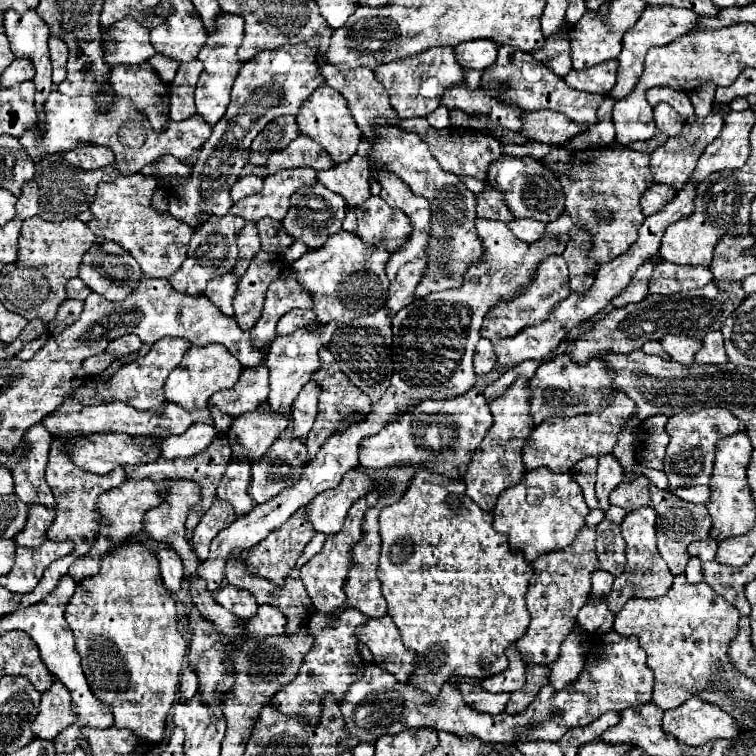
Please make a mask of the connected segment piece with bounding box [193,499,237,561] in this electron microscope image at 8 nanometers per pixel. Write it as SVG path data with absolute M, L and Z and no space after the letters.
M215 499L211 509L203 515L203 519L199 521L199 525L193 531L193 549L201 561L207 559L207 555L209 555L211 539L215 539L215 535L219 531L223 531L223 527L229 527L235 519L237 519L237 515L235 515L231 503Z

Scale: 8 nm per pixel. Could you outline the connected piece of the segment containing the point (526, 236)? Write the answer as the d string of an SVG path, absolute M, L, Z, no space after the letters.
M513 219L507 225L515 237L519 237L521 241L527 241L527 243L539 241L539 237L545 235L545 223L539 223L533 219Z

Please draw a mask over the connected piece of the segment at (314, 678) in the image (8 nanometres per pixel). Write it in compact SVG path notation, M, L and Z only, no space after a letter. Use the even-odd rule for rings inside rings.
M357 609L341 611L341 615L335 619L335 623L329 615L323 615L323 613L311 615L307 627L309 627L309 633L315 635L315 645L307 653L295 681L289 683L283 691L279 691L273 697L273 707L277 707L277 711L281 715L303 719L307 725L317 725L321 719L321 705L323 705L325 695L333 695L337 703L343 701L345 693L349 691L349 685L363 677L365 663L357 649L355 627L359 627L365 621L369 621L369 617L365 617Z

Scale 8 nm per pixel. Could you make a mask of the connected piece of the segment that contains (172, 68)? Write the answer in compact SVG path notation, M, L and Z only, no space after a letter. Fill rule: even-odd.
M153 55L149 59L149 63L153 63L157 75L165 81L165 83L171 83L171 79L175 77L175 71L179 69L179 63L175 63L175 59L167 59L167 55Z

